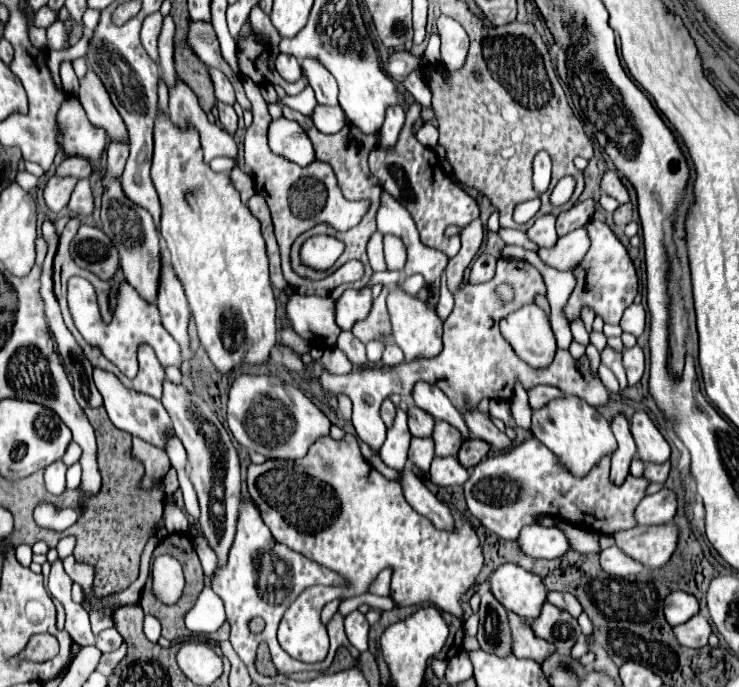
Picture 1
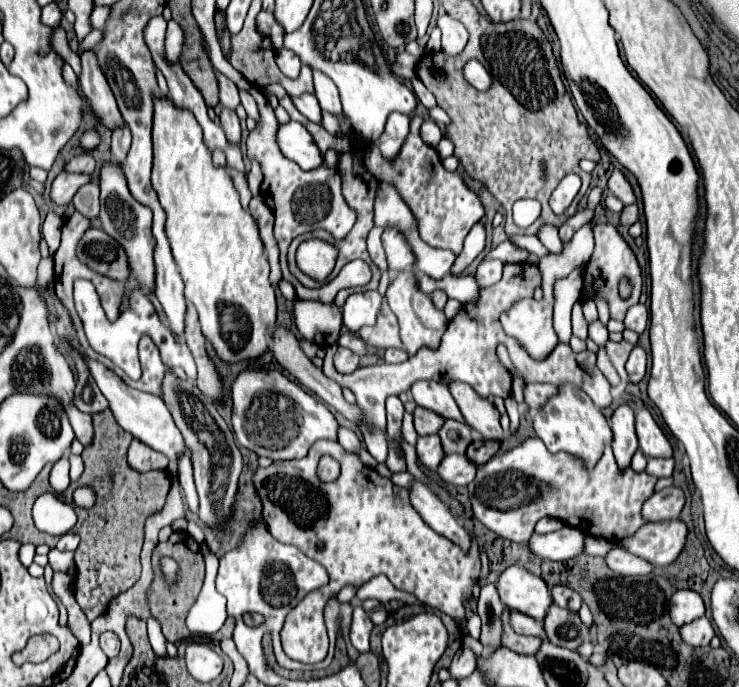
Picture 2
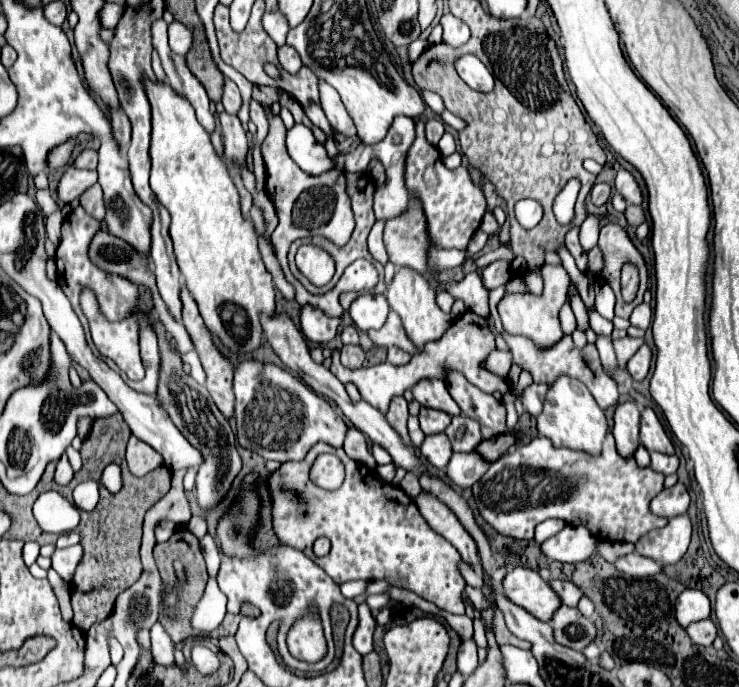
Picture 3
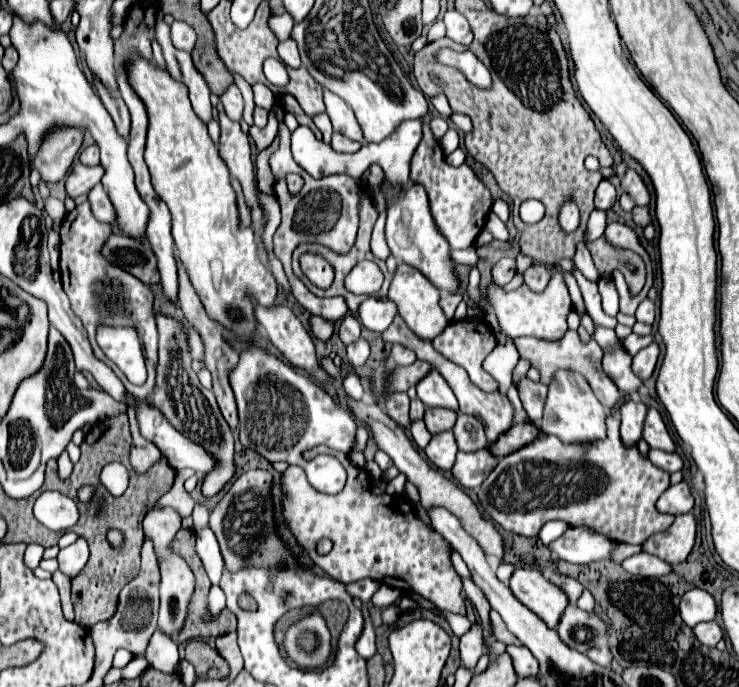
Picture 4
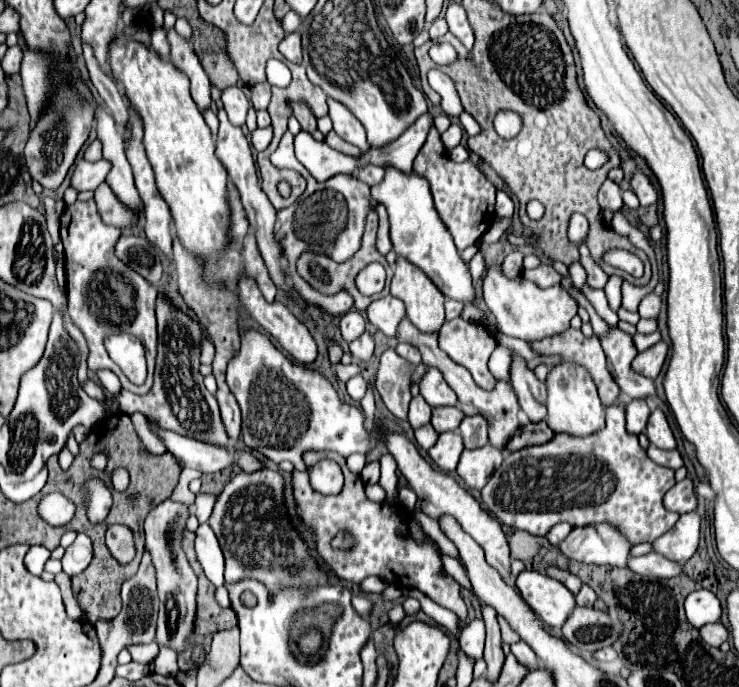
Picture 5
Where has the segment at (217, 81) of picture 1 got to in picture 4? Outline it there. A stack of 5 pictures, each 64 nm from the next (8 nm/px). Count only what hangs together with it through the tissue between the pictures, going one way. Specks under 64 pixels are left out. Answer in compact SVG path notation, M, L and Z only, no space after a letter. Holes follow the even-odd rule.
M232 84L232 86L220 96L220 102L224 104L224 110L226 110L226 114L228 114L230 120L242 122L244 100L242 100L242 94L240 94L240 90L236 88L236 84Z

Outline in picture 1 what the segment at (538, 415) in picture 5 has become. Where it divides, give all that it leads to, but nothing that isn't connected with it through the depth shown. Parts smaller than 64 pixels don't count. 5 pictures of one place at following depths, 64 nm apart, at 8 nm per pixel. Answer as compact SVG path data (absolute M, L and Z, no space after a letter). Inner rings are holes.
M536 385L534 388L528 390L528 398L530 398L532 410L538 410L538 408L542 408L544 404L548 404L550 400L560 398L560 396L562 396L562 392L560 392L558 388L550 385Z

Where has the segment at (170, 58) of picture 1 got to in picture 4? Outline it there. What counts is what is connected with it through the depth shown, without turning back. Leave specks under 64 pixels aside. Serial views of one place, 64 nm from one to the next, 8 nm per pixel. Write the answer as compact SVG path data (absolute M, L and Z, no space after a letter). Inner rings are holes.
M174 22L172 24L172 42L176 44L176 48L190 52L196 42L196 32L186 22Z

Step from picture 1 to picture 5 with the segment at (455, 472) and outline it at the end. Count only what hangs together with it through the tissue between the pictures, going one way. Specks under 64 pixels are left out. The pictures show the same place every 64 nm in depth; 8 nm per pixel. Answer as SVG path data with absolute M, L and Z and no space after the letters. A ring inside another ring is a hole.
M486 444L484 448L464 450L456 472L468 488L482 490L488 484L488 478L494 474L494 470L500 468L502 460L502 450Z

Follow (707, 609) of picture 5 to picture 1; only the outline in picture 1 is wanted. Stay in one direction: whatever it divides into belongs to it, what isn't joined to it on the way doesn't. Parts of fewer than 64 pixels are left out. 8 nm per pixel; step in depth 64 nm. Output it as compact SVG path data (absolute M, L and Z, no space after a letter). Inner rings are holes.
M672 592L664 600L664 616L672 626L688 622L698 612L700 612L700 604L698 604L696 596L688 594L688 592Z

